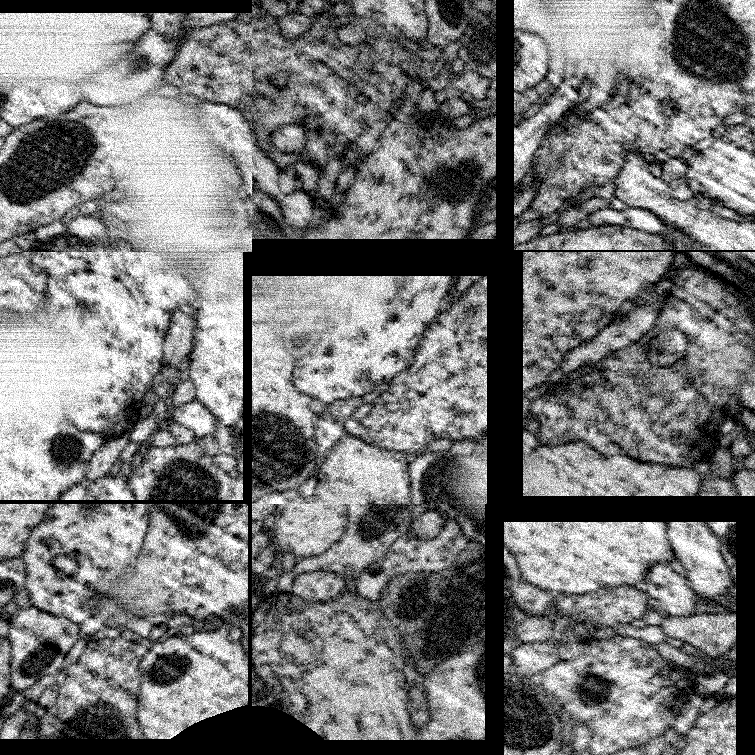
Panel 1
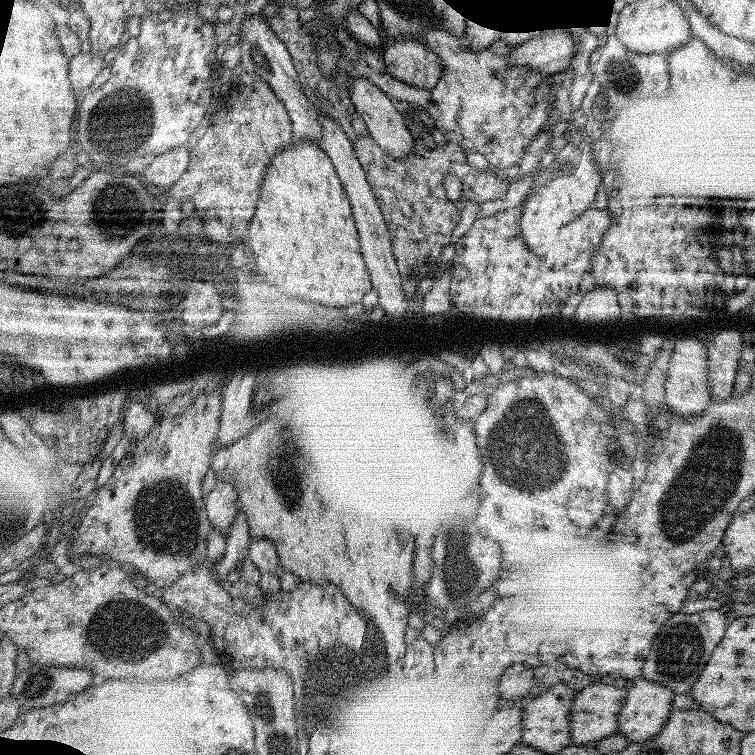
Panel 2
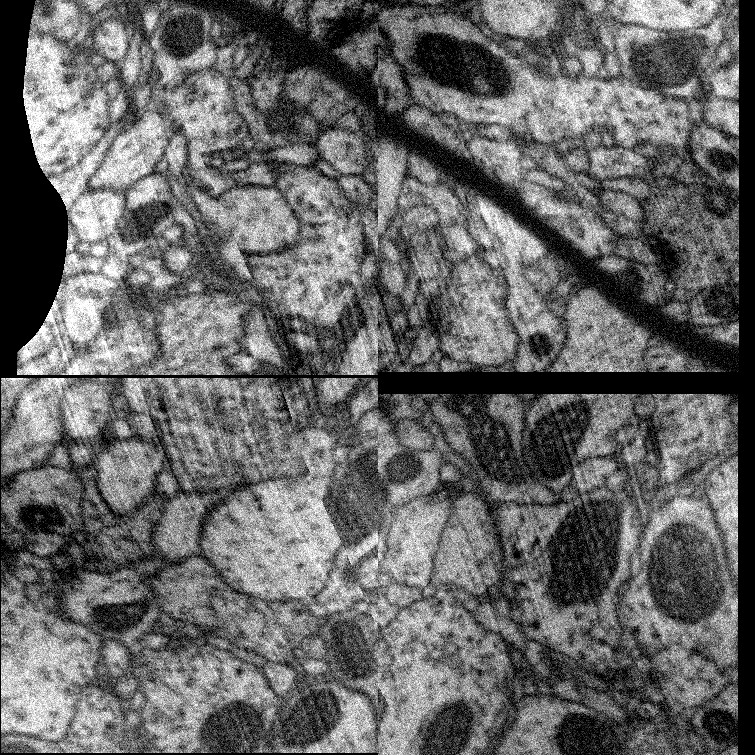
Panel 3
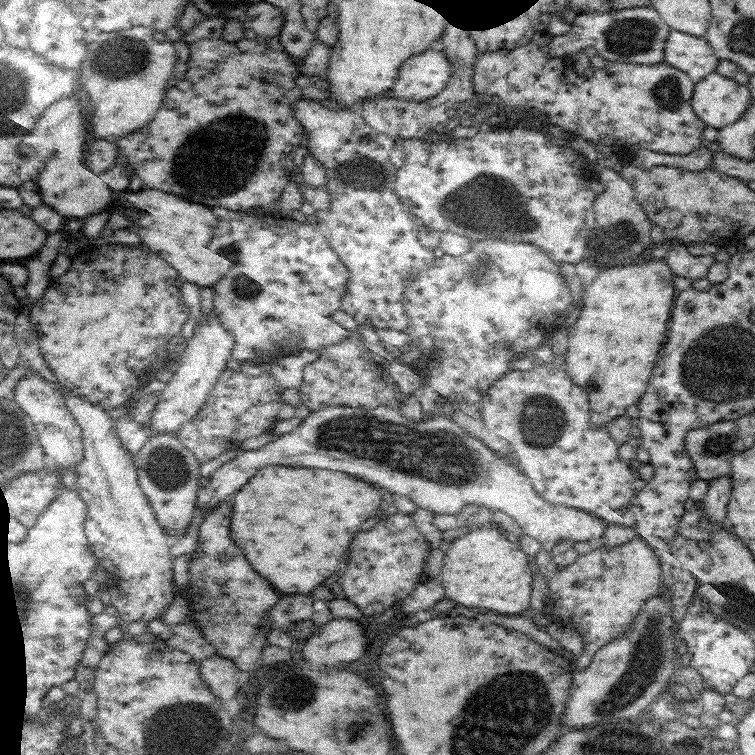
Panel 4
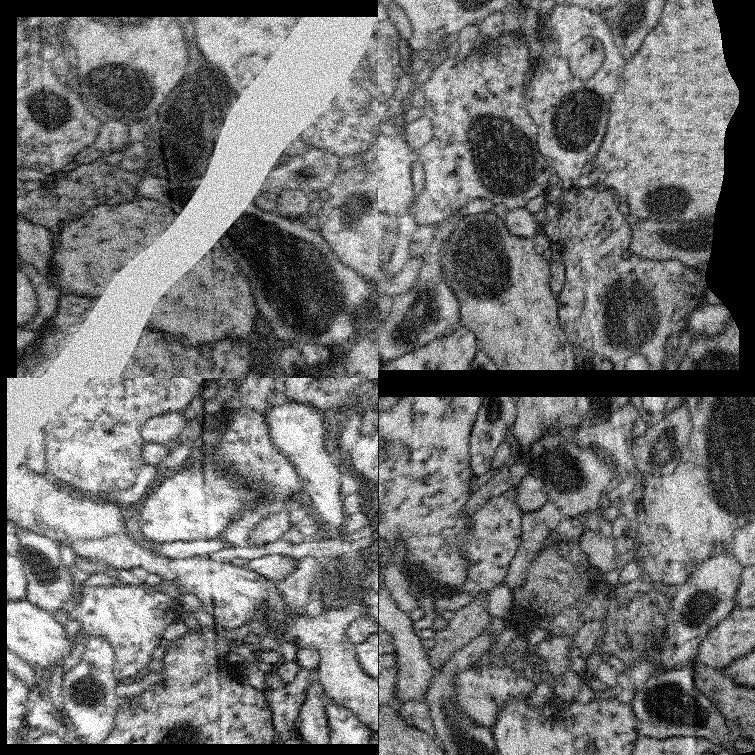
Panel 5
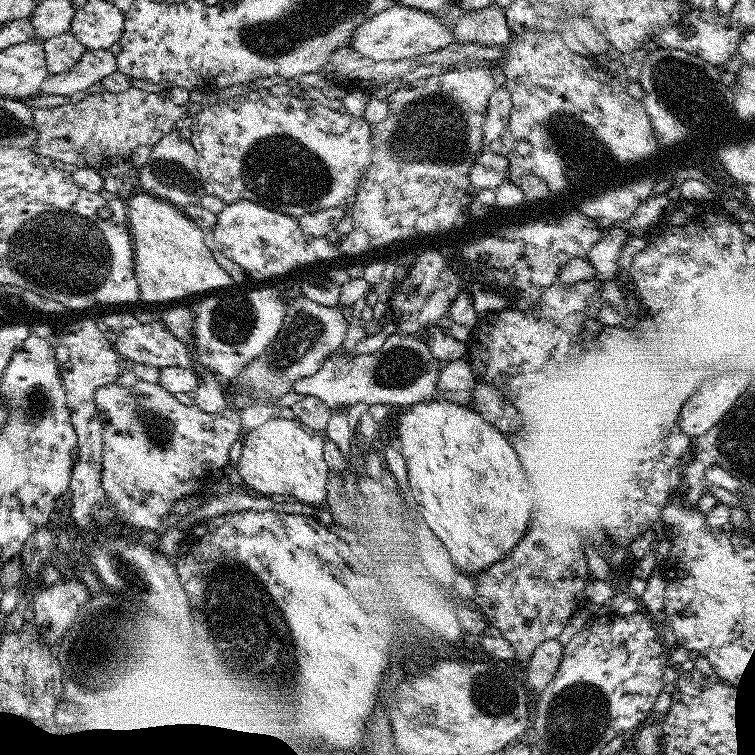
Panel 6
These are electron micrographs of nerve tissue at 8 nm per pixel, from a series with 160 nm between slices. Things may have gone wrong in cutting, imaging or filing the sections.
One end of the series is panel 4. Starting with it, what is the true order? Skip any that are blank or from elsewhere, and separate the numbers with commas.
4, 6, 2, 3, 5, 1

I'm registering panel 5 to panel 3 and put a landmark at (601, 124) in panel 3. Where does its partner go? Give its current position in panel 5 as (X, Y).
(600, 645)

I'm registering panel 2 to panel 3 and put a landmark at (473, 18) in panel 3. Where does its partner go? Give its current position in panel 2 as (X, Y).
(750, 496)

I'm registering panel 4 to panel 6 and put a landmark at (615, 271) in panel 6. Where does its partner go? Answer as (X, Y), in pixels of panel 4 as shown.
(184, 331)

